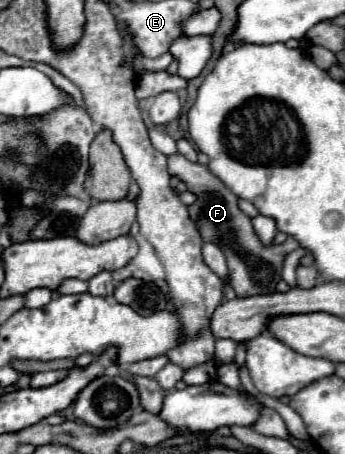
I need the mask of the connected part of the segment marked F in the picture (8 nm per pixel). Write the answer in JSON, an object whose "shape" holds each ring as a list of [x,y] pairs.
{"shape":[[[174,154],[168,156],[168,170],[172,176],[178,176],[182,182],[186,182],[188,190],[198,196],[198,200],[190,206],[190,216],[196,220],[204,242],[218,242],[226,254],[228,270],[232,276],[232,292],[236,292],[240,298],[246,298],[246,294],[274,294],[276,284],[282,280],[284,258],[298,248],[298,242],[288,238],[284,244],[262,246],[254,234],[252,220],[238,208],[238,196],[228,190],[226,184],[220,182],[206,166],[192,164],[184,156]]]}

